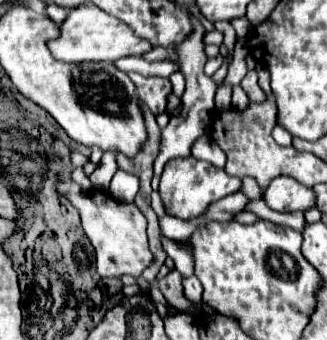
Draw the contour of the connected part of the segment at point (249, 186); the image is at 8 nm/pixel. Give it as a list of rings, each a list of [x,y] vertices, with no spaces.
[[[243,178],[243,188],[241,190],[245,192],[245,196],[251,196],[251,200],[259,200],[261,194],[263,194],[263,190],[255,182],[255,178]]]

